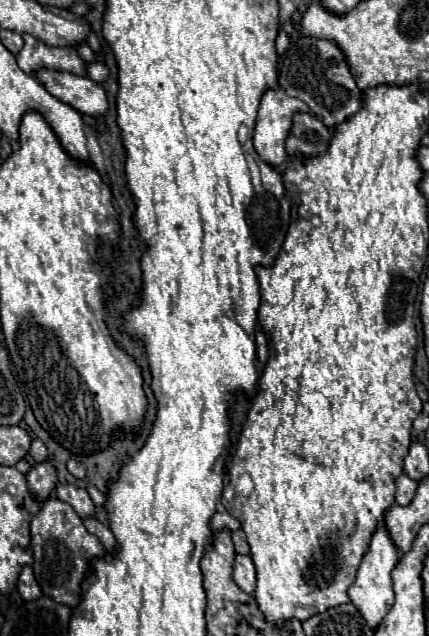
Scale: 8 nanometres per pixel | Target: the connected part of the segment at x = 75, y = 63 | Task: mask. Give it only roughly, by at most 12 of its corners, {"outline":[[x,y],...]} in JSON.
{"outline":[[32,35],[16,55],[28,75],[40,69],[86,75],[70,47],[46,47]]}

